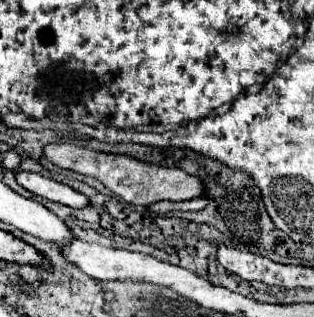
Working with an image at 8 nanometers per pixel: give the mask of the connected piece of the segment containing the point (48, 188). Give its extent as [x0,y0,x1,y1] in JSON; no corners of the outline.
[16,171,88,209]

